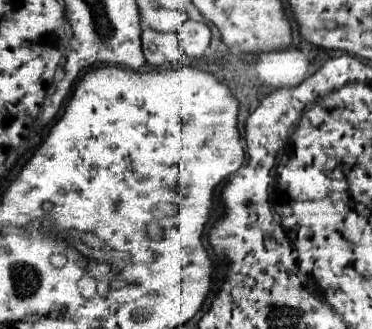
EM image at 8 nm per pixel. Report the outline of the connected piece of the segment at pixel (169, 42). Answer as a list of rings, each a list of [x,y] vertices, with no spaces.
[[[148,26],[142,30],[142,50],[150,66],[162,64],[190,64],[190,58],[180,48],[174,32],[158,32]]]

